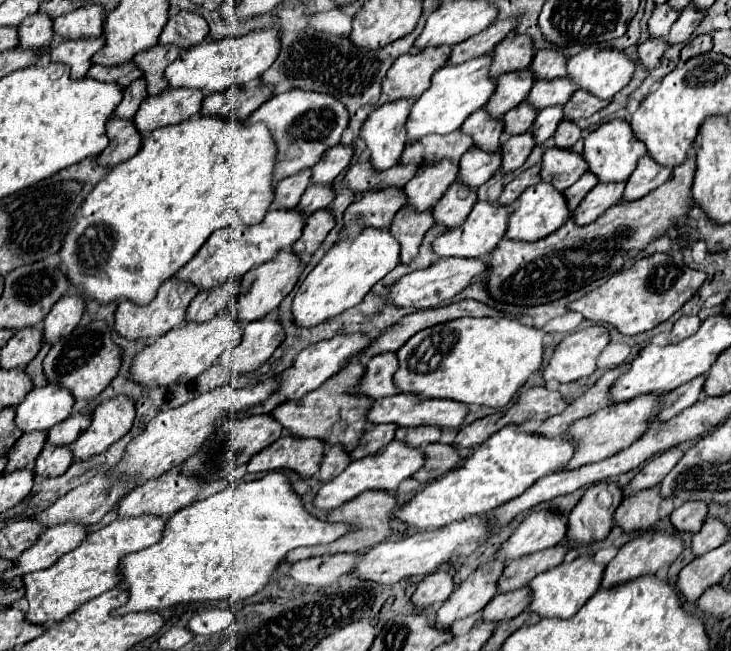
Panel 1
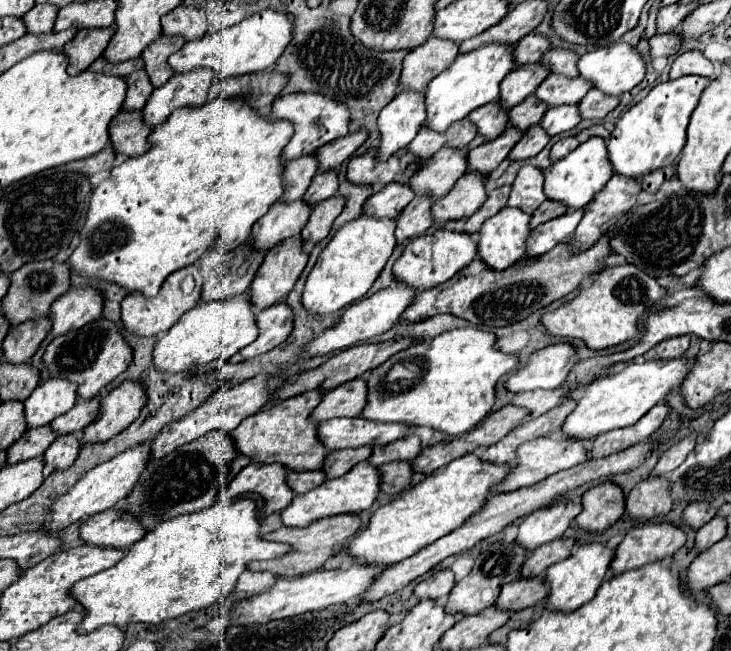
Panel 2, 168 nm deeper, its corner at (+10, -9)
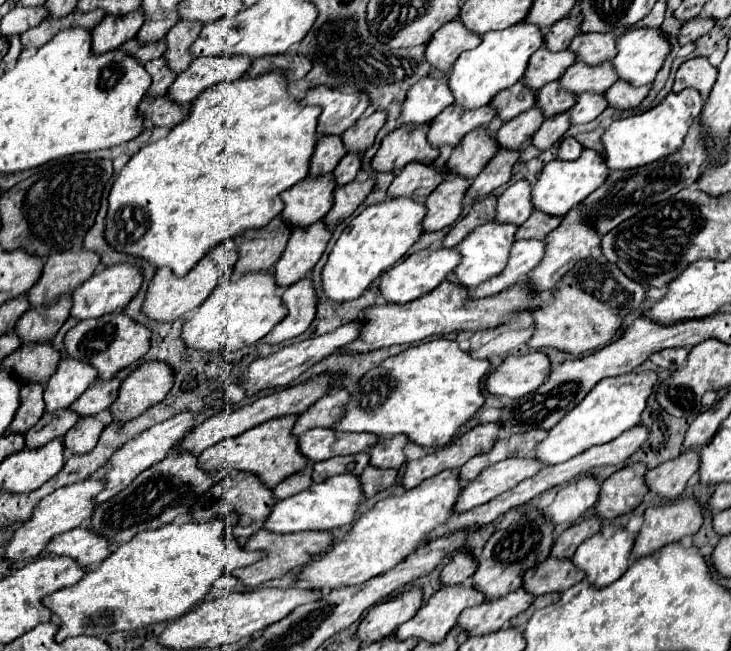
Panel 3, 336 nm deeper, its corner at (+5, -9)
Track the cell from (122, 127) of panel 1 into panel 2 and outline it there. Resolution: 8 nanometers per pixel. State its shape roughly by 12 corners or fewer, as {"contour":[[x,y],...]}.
{"contour":[[118,112],[110,144],[128,158],[148,150],[150,128],[140,112]]}

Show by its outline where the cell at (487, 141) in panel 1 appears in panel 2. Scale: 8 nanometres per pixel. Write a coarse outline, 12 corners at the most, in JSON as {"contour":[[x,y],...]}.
{"contour":[[494,102],[476,108],[468,120],[484,142],[506,130],[508,112]]}

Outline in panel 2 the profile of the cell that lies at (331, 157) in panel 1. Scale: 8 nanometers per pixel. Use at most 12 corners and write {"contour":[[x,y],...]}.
{"contour":[[364,130],[316,150],[320,170],[338,168],[362,146]]}

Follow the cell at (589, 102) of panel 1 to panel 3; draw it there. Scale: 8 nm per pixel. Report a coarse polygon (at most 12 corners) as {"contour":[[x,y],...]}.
{"contour":[[619,80],[605,92],[609,106],[635,108],[651,84],[637,88]]}

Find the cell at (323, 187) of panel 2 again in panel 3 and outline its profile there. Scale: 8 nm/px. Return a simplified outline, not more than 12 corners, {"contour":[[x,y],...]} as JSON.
{"contour":[[347,152],[333,172],[337,186],[355,180],[363,154]]}

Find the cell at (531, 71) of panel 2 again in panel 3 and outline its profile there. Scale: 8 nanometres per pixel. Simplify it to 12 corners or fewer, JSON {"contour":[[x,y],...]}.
{"contour":[[541,46],[529,60],[525,84],[539,90],[559,80],[575,56]]}

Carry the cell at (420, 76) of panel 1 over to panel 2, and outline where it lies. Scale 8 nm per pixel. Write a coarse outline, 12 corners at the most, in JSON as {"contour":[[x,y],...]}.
{"contour":[[430,38],[408,52],[400,92],[422,92],[452,64],[458,44]]}

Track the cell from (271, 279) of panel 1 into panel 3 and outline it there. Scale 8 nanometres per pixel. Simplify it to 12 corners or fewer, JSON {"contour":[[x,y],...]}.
{"contour":[[325,220],[293,230],[275,264],[279,288],[305,278],[323,256]]}

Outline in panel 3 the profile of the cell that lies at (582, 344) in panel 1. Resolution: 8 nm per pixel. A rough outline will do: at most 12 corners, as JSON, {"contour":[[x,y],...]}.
{"contour":[[541,352],[507,356],[485,380],[495,396],[521,398],[549,376]]}

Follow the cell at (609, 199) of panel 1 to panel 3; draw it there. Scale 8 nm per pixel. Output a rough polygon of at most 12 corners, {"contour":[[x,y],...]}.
{"contour":[[517,240],[505,272],[469,298],[495,296],[521,282],[541,262],[543,240]]}

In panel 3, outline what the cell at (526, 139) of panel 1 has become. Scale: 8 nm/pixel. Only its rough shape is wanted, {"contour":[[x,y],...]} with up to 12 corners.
{"contour":[[569,112],[543,122],[533,146],[549,150],[569,130]]}

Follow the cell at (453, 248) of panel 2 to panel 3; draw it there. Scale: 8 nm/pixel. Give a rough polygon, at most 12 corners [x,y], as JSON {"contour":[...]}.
{"contour":[[425,248],[379,278],[389,304],[429,294],[455,270],[455,248]]}

